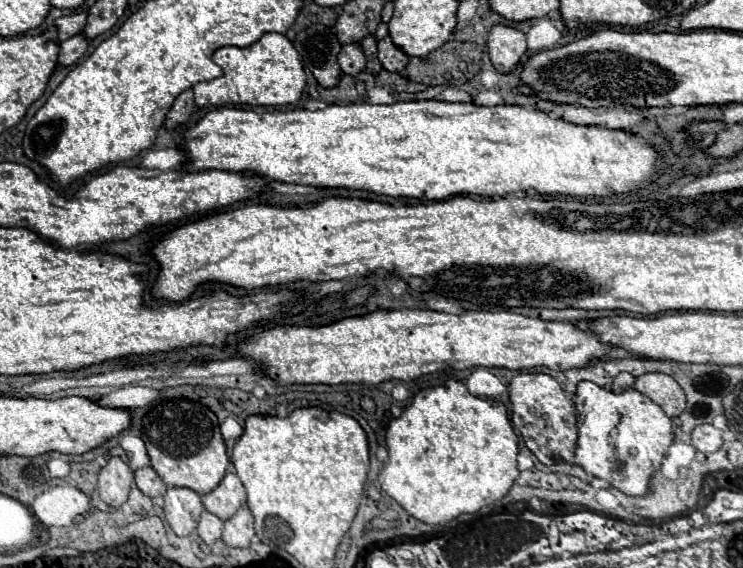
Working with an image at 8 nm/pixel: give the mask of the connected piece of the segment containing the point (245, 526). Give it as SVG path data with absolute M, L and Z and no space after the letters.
M242 506L230 520L224 522L222 540L232 548L248 548L254 538L254 518L246 506Z

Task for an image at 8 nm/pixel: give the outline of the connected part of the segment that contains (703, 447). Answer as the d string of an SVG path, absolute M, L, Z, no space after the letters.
M712 422L698 426L692 432L692 444L700 450L700 452L716 452L722 446L722 430L714 428Z

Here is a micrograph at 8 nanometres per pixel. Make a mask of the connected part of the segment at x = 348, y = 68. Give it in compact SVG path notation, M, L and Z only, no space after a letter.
M360 44L342 46L342 50L338 54L338 64L340 64L344 74L350 74L350 76L360 74L364 70L364 66L366 66L366 58L362 54Z

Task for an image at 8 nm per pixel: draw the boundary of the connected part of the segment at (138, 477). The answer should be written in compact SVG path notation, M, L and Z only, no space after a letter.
M140 468L134 472L136 486L150 498L154 496L164 496L166 484L160 480L160 476L154 472L154 468Z

